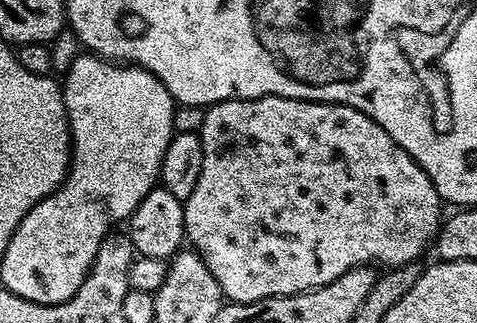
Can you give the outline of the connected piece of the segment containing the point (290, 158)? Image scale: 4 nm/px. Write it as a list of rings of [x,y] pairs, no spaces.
[[[265,95],[259,99],[229,99],[213,103],[205,108],[201,136],[204,149],[204,165],[200,169],[200,181],[192,189],[192,197],[184,201],[184,225],[189,246],[202,256],[204,265],[216,277],[223,296],[232,303],[251,303],[261,299],[274,299],[277,295],[298,295],[314,287],[323,287],[336,277],[348,273],[348,269],[363,265],[386,263],[387,268],[403,267],[405,263],[421,260],[426,246],[438,238],[438,228],[444,222],[444,200],[438,196],[428,173],[408,152],[400,149],[372,117],[339,103],[313,103],[307,99],[289,99]]]

